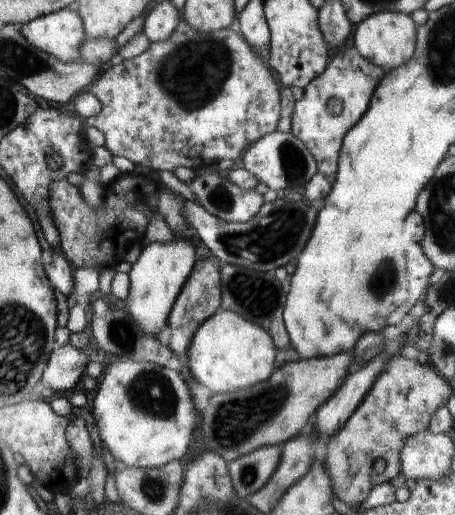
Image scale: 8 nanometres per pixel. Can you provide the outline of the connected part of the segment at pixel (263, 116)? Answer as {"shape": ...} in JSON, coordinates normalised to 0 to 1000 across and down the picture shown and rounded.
{"shape":[[[404,37],[391,45],[385,60],[369,72],[369,78],[330,83],[327,91],[308,107],[288,115],[270,117],[253,130],[231,130],[222,136],[215,153],[198,167],[196,177],[222,198],[224,214],[204,227],[185,235],[193,245],[213,249],[231,264],[231,285],[246,303],[273,303],[292,318],[338,326],[338,330],[371,330],[380,334],[393,322],[409,322],[426,330],[440,330],[457,318],[468,318],[479,311],[505,309],[523,311],[534,295],[582,260],[609,252],[615,225],[615,163],[598,144],[587,122],[538,80],[527,66],[523,41],[514,41],[499,56],[468,64],[429,60],[409,47]]]}

